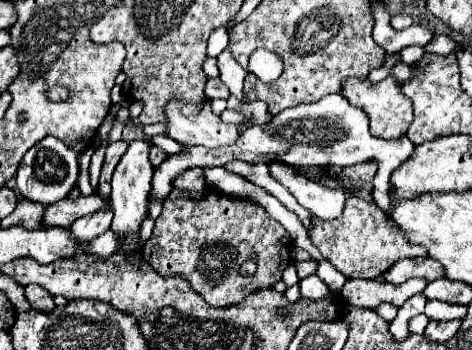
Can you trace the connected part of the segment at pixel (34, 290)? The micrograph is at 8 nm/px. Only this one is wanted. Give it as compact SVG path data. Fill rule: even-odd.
M27 285L25 287L25 295L27 295L29 303L33 305L33 309L39 309L41 313L47 313L47 311L55 309L53 297L39 285Z

